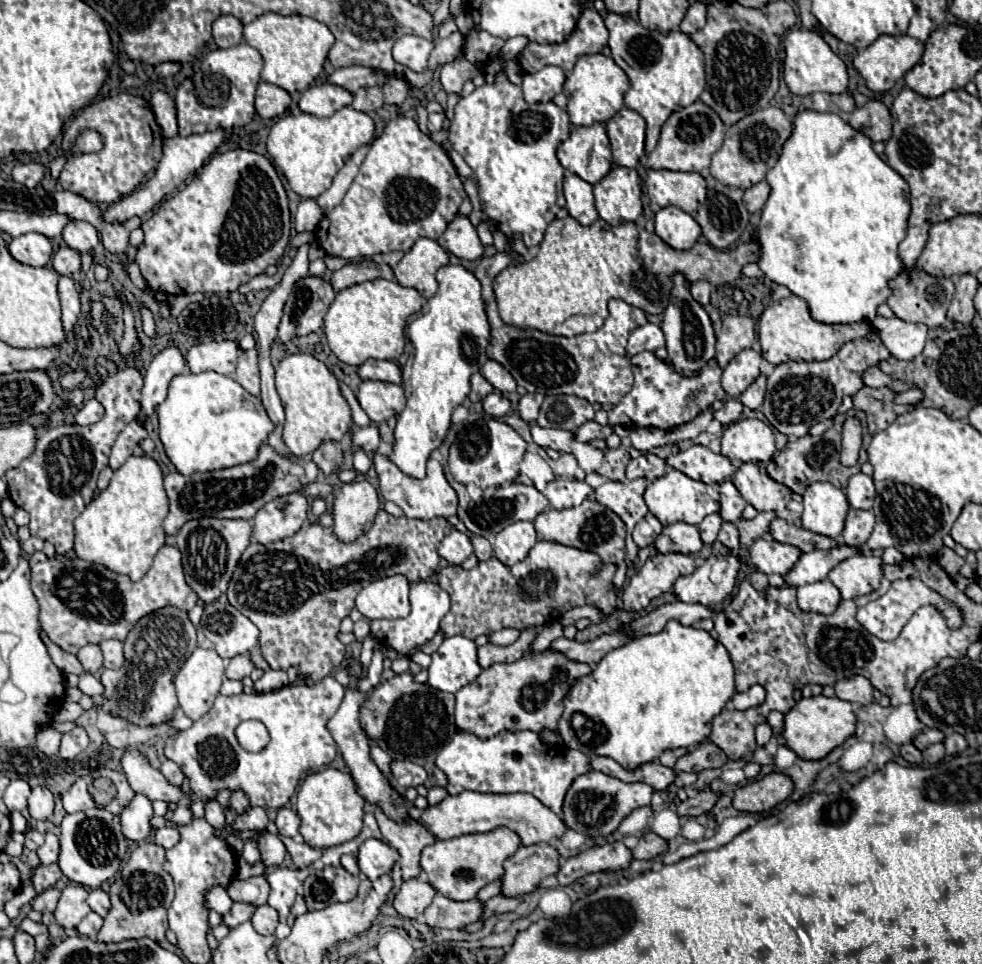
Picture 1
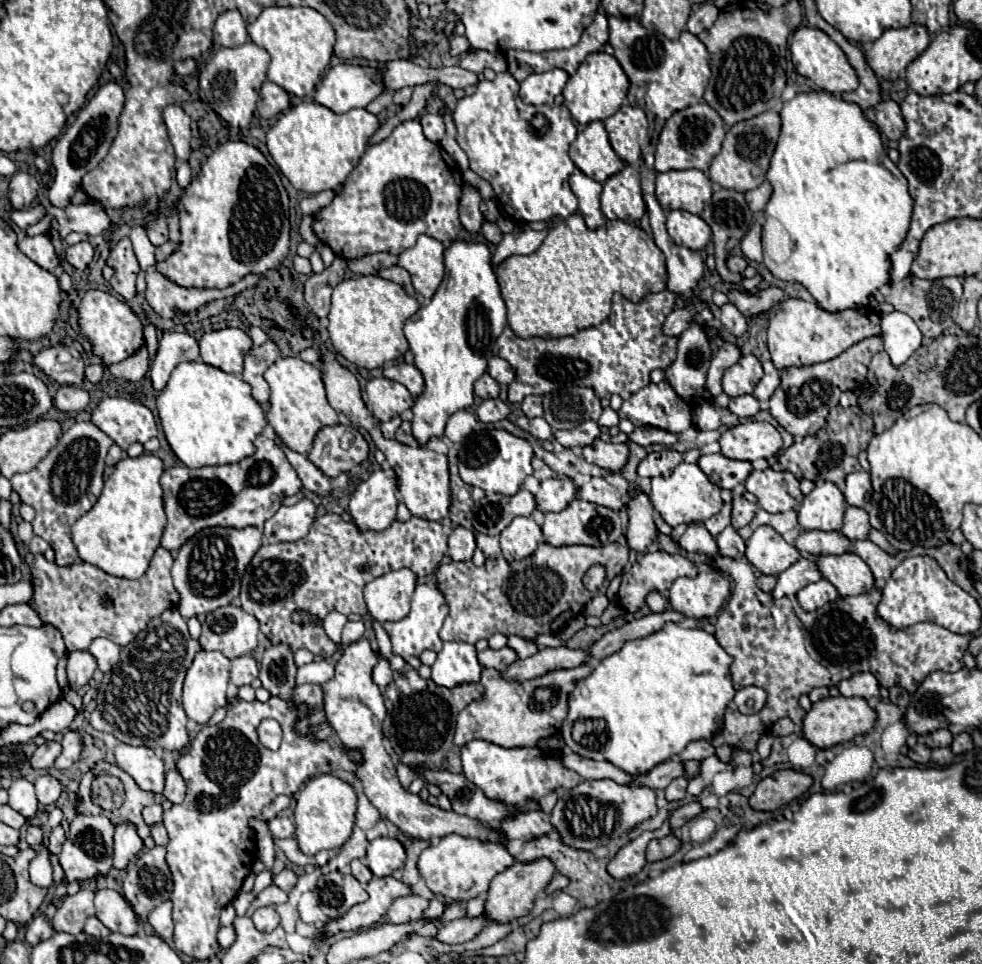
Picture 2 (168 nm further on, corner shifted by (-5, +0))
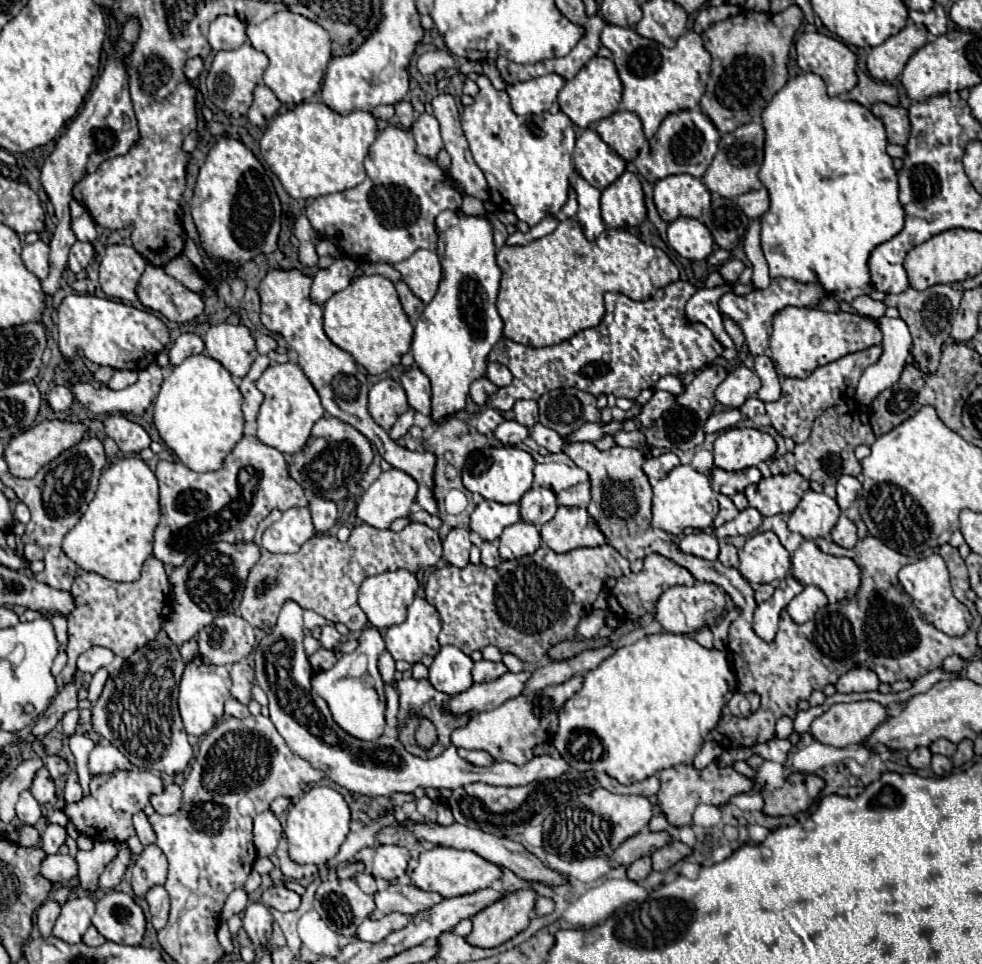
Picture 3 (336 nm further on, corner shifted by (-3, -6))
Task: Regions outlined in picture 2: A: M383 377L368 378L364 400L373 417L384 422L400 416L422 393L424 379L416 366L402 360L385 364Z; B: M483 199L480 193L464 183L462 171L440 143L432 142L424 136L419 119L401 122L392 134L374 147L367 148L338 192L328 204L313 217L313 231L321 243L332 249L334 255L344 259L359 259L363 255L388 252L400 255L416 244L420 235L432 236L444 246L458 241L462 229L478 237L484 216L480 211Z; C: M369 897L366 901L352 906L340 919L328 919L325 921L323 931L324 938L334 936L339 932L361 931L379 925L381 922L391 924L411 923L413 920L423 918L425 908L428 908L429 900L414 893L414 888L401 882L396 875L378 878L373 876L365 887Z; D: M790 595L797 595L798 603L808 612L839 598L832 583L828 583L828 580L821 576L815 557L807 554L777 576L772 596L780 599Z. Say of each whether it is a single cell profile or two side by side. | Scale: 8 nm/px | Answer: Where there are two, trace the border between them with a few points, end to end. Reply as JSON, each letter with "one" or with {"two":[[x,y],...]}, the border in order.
{"A":{"two":[[382,377],[387,377],[401,383],[414,397]]},"B":{"two":[[465,184],[462,187],[457,210],[459,222],[463,228]]},"C":{"two":[[413,893],[398,897],[387,908],[383,917],[384,921]]},"D":{"two":[[822,576],[818,581],[805,585],[797,594]]}}

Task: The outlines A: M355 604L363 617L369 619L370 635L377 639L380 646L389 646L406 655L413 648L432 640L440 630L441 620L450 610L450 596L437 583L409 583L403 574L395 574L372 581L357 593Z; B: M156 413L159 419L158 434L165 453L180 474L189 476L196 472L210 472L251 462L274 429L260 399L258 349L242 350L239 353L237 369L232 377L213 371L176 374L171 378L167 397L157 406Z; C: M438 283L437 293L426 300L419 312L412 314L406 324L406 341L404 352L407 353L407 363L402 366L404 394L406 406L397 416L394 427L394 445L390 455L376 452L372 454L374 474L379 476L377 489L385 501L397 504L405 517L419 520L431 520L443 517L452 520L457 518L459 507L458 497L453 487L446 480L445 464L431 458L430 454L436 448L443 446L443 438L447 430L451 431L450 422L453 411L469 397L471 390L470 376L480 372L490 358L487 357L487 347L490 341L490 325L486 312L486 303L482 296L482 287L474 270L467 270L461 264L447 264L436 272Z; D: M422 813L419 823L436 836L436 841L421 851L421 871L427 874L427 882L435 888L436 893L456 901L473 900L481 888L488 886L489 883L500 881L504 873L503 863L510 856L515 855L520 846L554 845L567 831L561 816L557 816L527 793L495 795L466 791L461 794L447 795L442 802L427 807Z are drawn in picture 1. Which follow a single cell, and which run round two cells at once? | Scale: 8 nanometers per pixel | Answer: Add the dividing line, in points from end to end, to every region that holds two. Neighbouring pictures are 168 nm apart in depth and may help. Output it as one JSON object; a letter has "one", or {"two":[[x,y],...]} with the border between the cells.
{"A":{"two":[[410,583],[408,593],[409,611],[404,617],[369,620]]},"B":{"two":[[232,377],[250,393],[259,397]]},"C":{"two":[[390,455],[389,458],[403,472],[417,478],[424,476],[425,465],[430,457]]},"D":{"two":[[436,839],[454,837],[464,833],[486,832],[504,826],[518,837],[520,845]]}}

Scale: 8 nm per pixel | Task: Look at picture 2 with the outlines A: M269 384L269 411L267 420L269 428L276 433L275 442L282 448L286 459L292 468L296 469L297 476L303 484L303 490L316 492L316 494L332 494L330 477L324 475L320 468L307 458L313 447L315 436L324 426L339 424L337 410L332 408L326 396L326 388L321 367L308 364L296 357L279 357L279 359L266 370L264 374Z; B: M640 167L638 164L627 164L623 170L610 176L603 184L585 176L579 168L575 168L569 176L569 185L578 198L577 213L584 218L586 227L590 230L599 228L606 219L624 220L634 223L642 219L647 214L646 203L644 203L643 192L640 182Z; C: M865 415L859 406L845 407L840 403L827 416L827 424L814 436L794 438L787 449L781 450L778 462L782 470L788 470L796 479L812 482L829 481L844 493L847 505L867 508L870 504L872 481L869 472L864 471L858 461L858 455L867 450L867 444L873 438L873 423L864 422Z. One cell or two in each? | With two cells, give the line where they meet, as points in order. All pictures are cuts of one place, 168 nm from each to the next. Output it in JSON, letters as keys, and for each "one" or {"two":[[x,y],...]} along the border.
{"A":{"two":[[277,437],[289,447],[306,455]]},"B":{"two":[[603,184],[599,202],[601,212],[607,218]]},"C":{"two":[[863,470],[850,473],[844,479],[843,490]]}}

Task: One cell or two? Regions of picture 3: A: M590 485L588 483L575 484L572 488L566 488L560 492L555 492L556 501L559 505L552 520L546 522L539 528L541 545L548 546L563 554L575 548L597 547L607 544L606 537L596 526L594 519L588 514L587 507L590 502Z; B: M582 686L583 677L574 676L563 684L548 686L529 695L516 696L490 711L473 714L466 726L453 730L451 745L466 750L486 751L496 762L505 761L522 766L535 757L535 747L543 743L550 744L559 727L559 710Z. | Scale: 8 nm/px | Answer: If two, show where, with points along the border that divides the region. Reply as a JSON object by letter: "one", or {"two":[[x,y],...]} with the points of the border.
{"A":{"two":[[559,506],[573,506],[586,508]]},"B":"one"}

